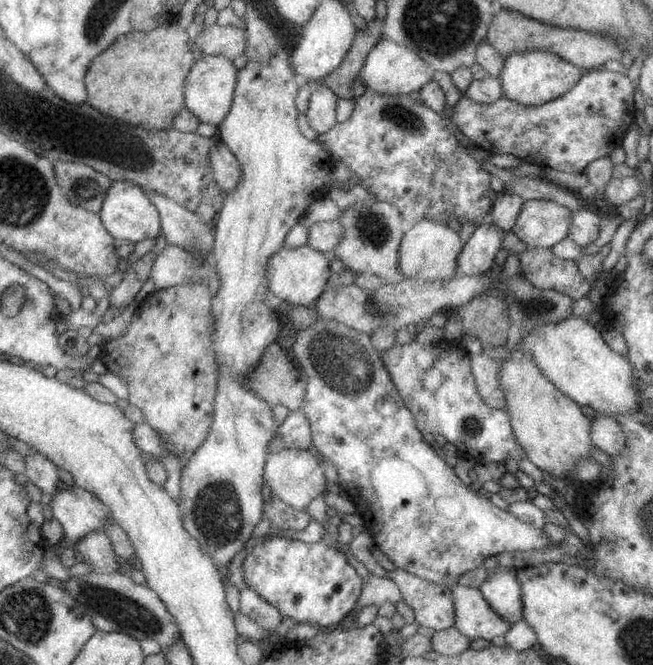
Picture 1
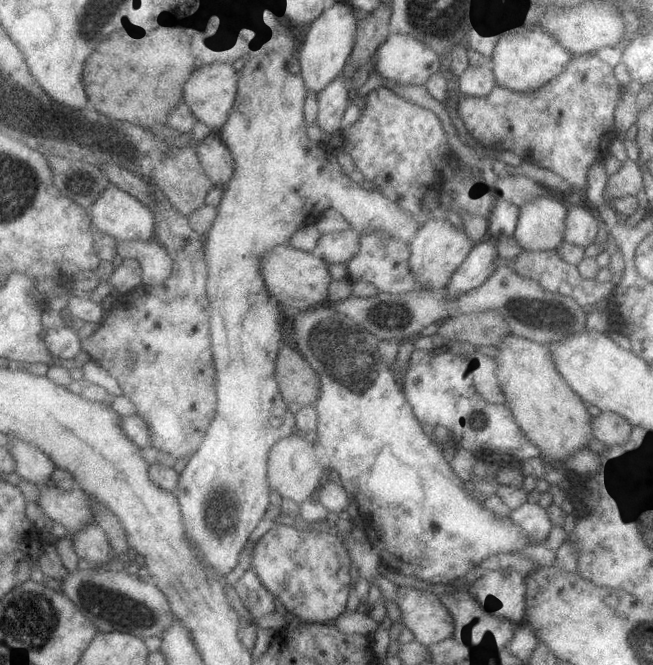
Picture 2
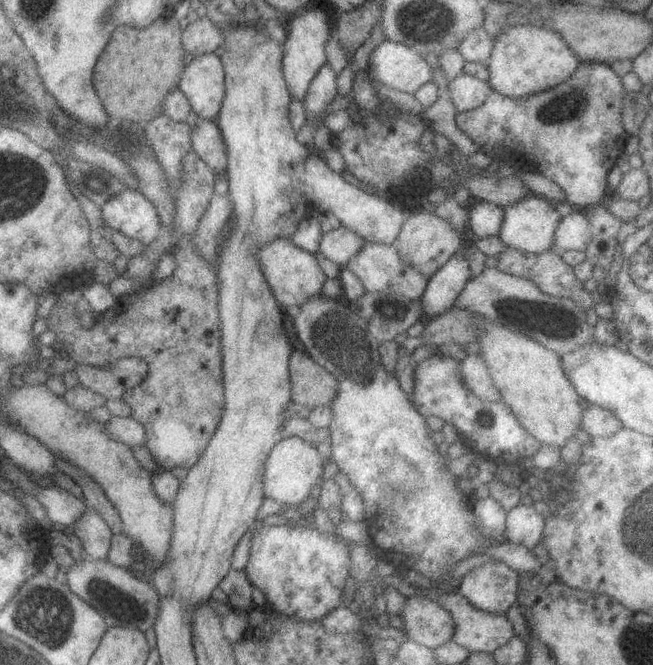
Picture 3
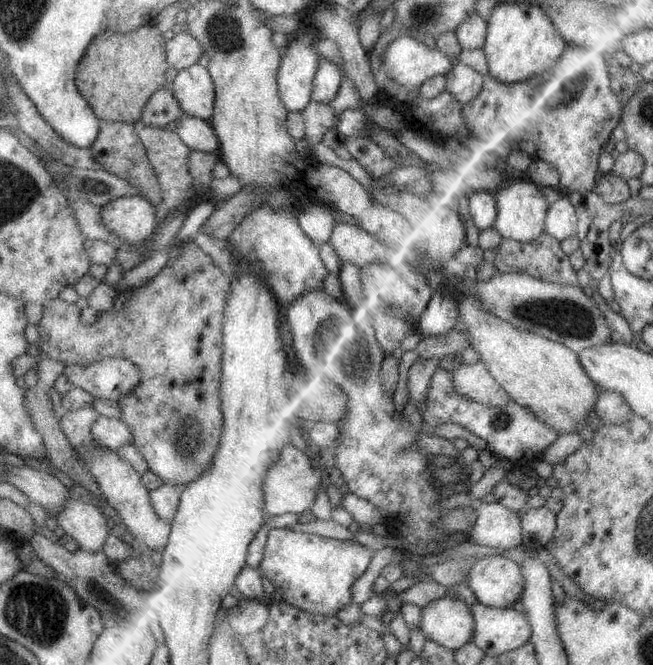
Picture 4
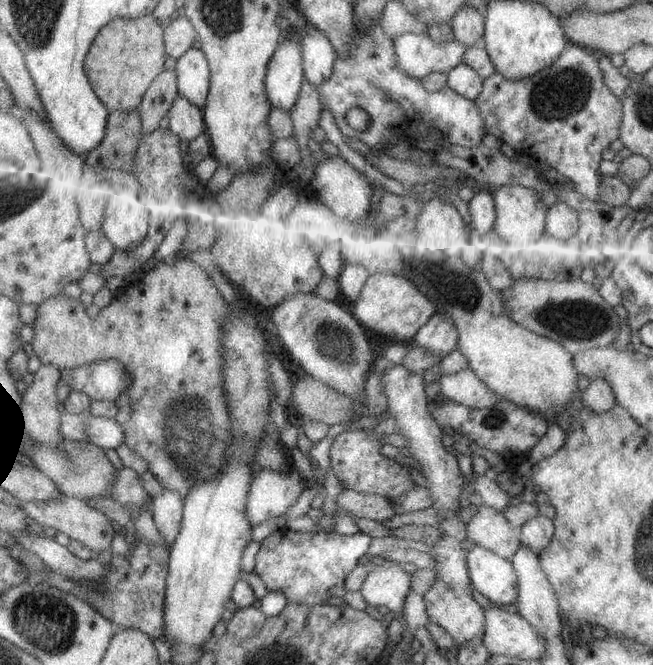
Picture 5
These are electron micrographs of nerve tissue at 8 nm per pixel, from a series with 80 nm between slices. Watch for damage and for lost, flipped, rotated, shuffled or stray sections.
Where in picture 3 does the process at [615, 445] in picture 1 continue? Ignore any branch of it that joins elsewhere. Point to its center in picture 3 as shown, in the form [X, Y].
[599, 423]

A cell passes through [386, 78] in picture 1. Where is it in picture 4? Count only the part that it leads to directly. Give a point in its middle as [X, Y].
[407, 62]

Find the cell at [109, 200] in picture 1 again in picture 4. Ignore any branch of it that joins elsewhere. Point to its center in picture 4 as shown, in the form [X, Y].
[133, 216]

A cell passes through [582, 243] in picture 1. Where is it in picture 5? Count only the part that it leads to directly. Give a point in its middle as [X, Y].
[561, 221]

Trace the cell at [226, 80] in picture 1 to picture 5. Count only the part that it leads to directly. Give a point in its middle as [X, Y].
[193, 73]

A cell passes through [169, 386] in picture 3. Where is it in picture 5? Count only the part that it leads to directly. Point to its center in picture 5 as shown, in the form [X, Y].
[177, 418]

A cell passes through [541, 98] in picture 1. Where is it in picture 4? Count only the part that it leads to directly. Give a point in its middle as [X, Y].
[519, 41]

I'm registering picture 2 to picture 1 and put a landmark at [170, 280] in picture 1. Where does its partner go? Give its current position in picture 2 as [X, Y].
[164, 278]

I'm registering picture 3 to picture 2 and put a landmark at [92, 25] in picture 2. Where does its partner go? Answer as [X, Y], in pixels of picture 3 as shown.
[103, 26]

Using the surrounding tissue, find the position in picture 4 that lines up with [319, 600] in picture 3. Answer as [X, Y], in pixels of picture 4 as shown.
[338, 599]

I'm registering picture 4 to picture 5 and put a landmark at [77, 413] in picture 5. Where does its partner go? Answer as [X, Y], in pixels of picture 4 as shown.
[74, 410]

